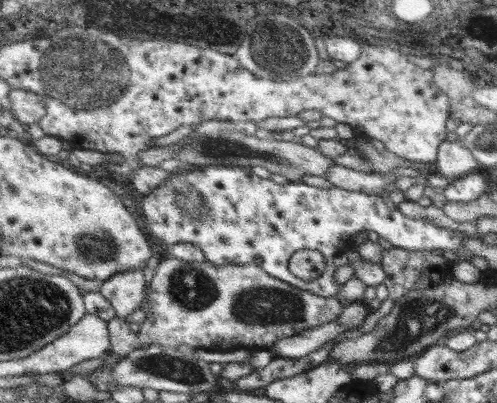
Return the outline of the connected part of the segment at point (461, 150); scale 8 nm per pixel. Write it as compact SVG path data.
M444 139L438 147L435 164L436 173L446 178L448 182L481 169L474 155L468 147L460 143L460 139L452 142Z

